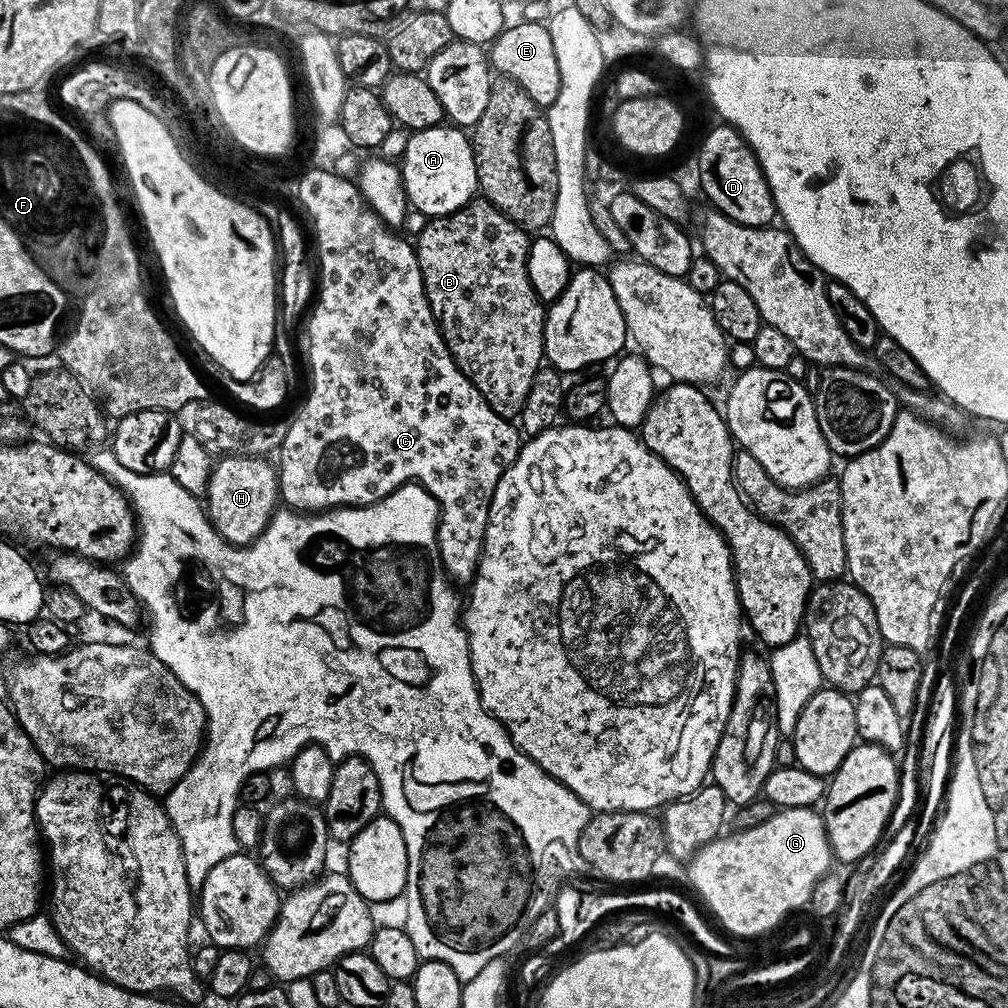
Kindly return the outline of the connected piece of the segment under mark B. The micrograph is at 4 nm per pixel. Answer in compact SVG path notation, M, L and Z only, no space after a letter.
M473 198L450 214L431 217L425 229L414 240L418 266L422 270L424 293L428 299L432 317L436 319L436 327L444 335L444 341L454 358L454 362L460 367L464 377L478 390L478 394L482 394L482 398L486 398L490 410L494 410L494 414L498 414L504 420L510 421L515 421L519 417L522 406L526 402L526 394L530 394L530 382L534 378L534 374L545 363L544 317L546 315L546 304L545 301L538 298L534 286L530 286L530 274L528 273L529 243L529 233L520 228L502 210L496 208L491 201L485 198Z

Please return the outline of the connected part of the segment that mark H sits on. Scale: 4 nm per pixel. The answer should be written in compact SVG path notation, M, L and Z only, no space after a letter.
M222 456L213 463L206 511L212 529L227 544L253 544L272 521L272 513L278 508L280 481L277 469L273 465L271 468L268 462L263 456Z

